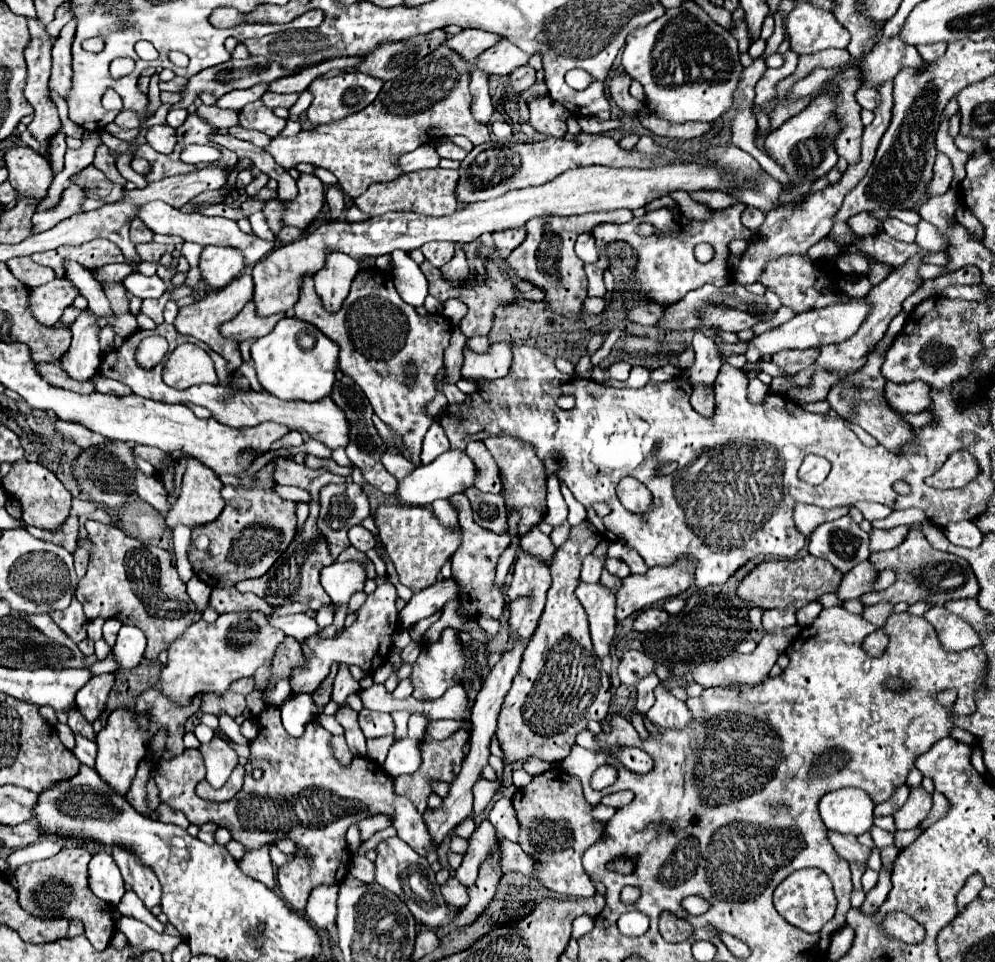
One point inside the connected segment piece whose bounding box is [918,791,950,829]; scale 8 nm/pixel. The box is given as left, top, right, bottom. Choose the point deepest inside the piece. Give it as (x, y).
(940, 807)

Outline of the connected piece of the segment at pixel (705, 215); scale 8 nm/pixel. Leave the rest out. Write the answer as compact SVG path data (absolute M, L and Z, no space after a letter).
M672 191L672 193L668 193L668 197L672 197L676 203L680 203L682 213L686 213L686 217L690 217L690 219L710 219L712 217L712 213L708 211L706 205L692 201L690 195L684 191Z

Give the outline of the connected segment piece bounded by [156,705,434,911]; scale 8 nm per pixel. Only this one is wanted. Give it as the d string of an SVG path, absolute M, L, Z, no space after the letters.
M266 705L258 717L254 717L254 721L258 719L258 735L256 739L250 741L250 757L246 763L246 775L244 775L244 787L242 791L238 791L234 795L234 799L226 801L226 803L212 803L212 801L204 801L194 793L194 787L204 779L206 769L204 769L204 761L200 751L196 749L186 749L182 753L182 757L174 757L174 761L166 761L160 763L158 773L156 773L156 781L158 781L158 789L160 789L160 799L164 803L168 803L170 807L182 811L186 815L186 819L194 825L202 825L202 823L216 823L224 829L228 829L232 833L232 839L242 843L246 849L260 849L264 845L274 845L280 839L290 839L296 845L296 859L292 861L292 865L288 867L280 867L278 871L278 885L280 885L280 893L282 897L298 911L302 911L306 907L308 895L314 887L318 885L334 885L340 883L348 871L340 869L340 865L336 865L336 851L340 853L340 837L346 833L346 829L354 823L358 823L360 819L366 819L374 813L390 813L394 815L392 825L398 831L398 837L408 843L418 855L426 855L428 851L432 851L432 843L430 843L430 835L426 831L426 825L422 821L422 815L416 813L414 805L410 805L410 801L406 801L404 797L398 797L394 793L394 781L382 771L382 767L366 757L354 757L350 767L342 767L338 765L338 761L332 755L330 749L330 733L318 723L318 721L308 721L306 723L306 731L302 737L290 737L286 733L286 729L282 727L280 721L280 707L274 705Z

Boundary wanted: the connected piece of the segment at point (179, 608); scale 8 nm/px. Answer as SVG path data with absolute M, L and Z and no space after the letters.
M86 521L86 529L92 543L90 563L86 577L78 585L78 601L84 607L84 615L88 619L114 617L124 625L142 629L148 639L144 657L156 659L156 655L168 649L182 631L200 619L184 583L178 579L170 553L160 547L142 545L114 525Z

